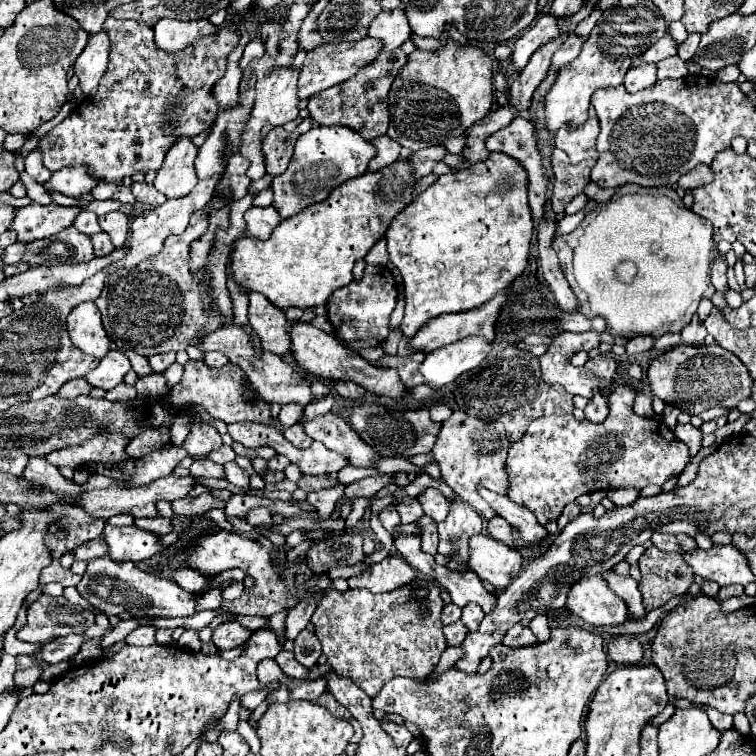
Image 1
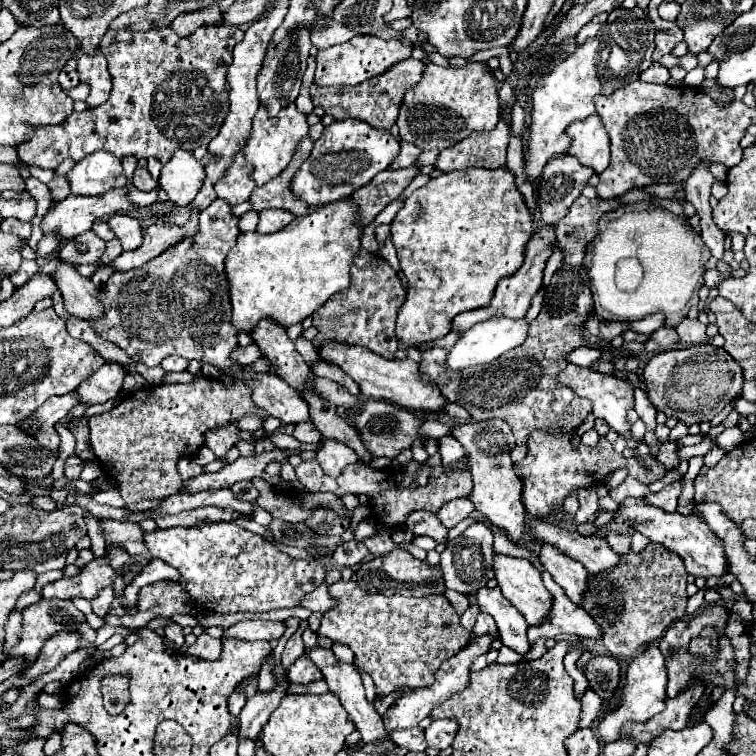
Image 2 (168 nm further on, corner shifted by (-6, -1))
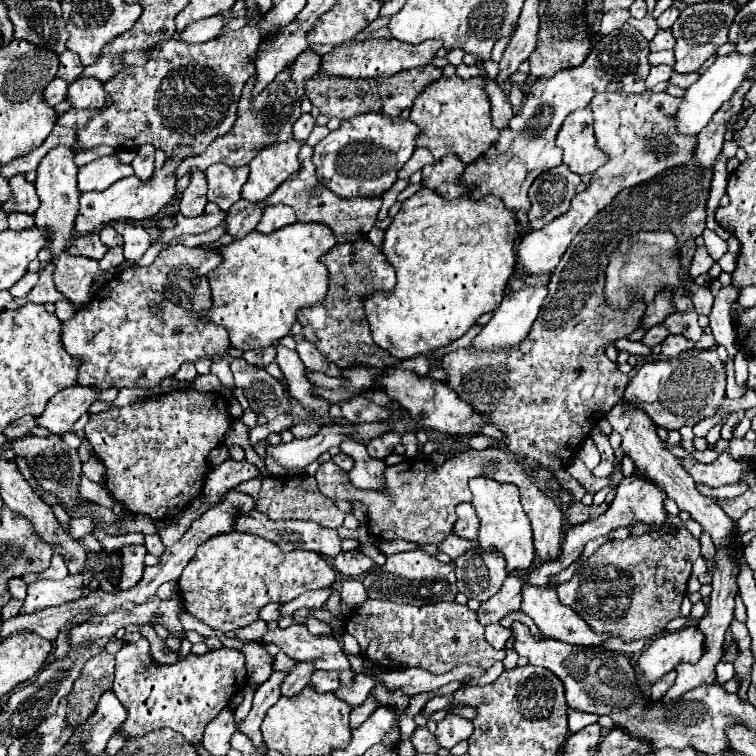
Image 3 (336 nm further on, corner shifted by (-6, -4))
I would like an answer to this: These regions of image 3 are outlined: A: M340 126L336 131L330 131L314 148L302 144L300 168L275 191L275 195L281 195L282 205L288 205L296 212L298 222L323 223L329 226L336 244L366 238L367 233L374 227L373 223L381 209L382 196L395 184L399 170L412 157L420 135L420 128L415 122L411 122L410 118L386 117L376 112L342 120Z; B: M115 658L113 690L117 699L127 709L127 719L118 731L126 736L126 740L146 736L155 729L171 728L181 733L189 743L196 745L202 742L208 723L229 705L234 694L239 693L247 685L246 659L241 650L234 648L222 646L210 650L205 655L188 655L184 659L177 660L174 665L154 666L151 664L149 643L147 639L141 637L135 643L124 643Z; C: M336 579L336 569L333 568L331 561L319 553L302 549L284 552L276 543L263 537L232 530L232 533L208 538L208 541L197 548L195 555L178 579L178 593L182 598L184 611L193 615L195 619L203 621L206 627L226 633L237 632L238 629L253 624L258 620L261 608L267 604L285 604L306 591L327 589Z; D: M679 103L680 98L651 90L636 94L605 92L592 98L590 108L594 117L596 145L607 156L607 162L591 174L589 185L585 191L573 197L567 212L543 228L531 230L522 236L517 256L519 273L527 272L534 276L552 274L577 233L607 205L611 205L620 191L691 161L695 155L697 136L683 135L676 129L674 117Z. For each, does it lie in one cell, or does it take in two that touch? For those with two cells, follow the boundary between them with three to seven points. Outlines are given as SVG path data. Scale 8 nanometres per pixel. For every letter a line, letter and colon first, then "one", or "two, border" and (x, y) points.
A: two, border (314, 148), (311, 162), (315, 175), (336, 195), (344, 198), (381, 198)
B: one
C: one
D: one

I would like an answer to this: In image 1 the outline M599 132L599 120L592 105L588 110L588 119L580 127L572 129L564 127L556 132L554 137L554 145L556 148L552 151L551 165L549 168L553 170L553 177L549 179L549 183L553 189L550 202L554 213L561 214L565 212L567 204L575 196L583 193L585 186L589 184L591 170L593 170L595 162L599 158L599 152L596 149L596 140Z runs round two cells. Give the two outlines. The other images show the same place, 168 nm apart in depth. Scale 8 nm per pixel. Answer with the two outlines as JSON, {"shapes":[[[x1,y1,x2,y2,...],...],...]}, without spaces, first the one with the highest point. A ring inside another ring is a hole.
{"shapes":[[[590,106,588,119,580,127,559,129,555,135,554,145,565,151,573,165,586,159,597,160,599,152,596,149,596,140,600,132,599,120,595,109]],[[555,148,552,152,549,169,553,170,553,177,549,179,549,183,553,189,553,195,551,195,550,202,552,211,561,214,565,212,567,204,575,196,583,193,585,186,589,184,591,170,596,160,586,159,573,165,565,151]]]}

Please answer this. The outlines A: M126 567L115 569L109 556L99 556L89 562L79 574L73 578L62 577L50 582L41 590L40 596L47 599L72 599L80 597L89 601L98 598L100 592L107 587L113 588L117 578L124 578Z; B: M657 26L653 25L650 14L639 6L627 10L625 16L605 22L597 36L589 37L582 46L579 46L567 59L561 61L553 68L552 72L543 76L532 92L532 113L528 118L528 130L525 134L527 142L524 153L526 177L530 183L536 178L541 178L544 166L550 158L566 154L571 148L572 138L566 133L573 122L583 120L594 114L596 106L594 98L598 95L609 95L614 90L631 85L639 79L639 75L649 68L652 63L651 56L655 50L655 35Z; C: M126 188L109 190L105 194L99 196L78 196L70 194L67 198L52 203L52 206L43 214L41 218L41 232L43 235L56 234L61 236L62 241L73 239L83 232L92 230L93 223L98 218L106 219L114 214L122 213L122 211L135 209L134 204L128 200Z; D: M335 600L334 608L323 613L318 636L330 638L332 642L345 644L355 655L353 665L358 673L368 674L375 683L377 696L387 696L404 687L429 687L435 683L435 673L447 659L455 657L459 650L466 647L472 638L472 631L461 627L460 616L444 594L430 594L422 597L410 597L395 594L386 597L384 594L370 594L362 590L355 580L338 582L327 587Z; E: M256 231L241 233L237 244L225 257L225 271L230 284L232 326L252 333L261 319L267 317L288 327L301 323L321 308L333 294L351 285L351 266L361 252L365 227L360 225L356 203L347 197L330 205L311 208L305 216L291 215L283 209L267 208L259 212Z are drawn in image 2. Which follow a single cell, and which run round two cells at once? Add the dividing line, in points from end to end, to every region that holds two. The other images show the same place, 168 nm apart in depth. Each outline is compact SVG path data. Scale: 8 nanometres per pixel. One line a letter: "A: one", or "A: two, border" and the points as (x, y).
A: one
B: one
C: one
D: one
E: two, border (294, 217), (281, 229), (272, 233), (263, 234), (256, 231)

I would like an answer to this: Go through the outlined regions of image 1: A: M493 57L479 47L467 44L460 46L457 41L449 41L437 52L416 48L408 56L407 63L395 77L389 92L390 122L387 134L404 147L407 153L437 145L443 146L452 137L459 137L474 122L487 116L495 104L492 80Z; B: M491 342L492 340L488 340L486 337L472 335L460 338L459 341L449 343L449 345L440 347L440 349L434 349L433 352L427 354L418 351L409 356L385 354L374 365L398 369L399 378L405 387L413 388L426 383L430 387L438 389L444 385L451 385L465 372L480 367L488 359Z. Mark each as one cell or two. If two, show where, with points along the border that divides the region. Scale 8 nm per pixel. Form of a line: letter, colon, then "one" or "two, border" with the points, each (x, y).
A: one
B: two, border (426, 354), (418, 368), (419, 373), (426, 382)

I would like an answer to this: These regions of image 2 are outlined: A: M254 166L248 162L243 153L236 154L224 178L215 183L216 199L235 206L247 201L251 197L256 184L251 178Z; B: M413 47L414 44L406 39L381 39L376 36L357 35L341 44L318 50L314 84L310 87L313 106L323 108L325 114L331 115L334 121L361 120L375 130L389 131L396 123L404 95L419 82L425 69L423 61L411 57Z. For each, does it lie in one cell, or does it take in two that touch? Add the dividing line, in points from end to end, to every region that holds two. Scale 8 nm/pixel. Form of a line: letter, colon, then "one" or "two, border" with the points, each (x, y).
A: one
B: two, border (410, 57), (396, 61), (381, 73), (354, 85), (314, 84)

